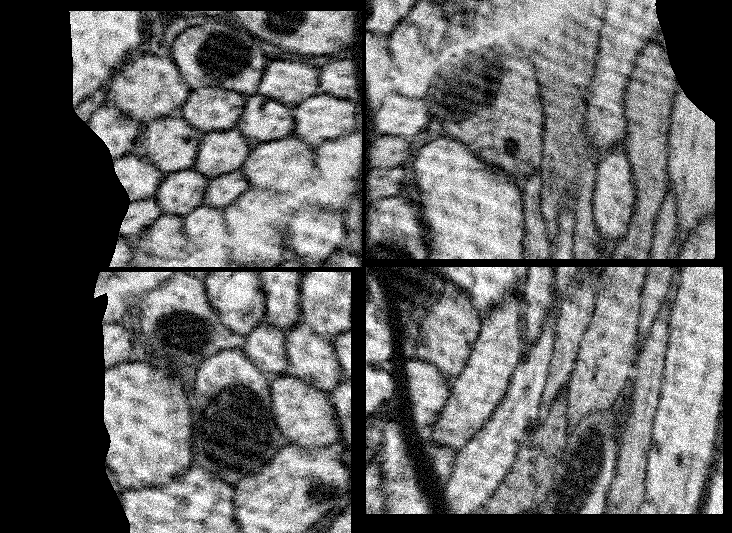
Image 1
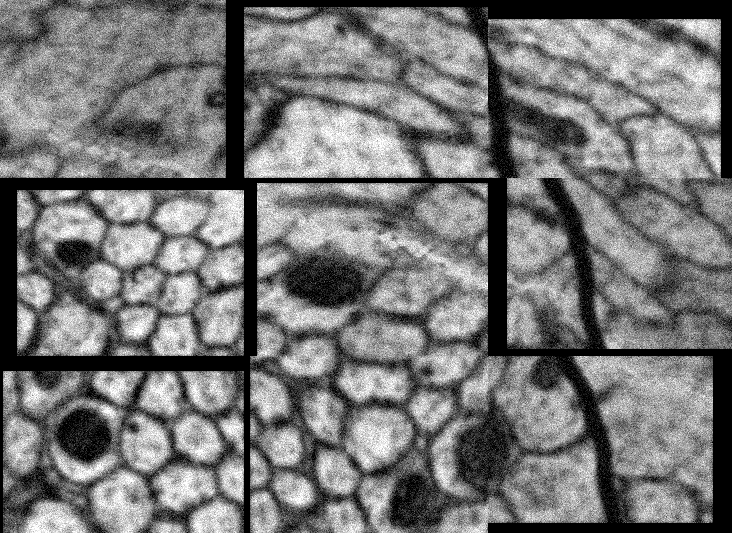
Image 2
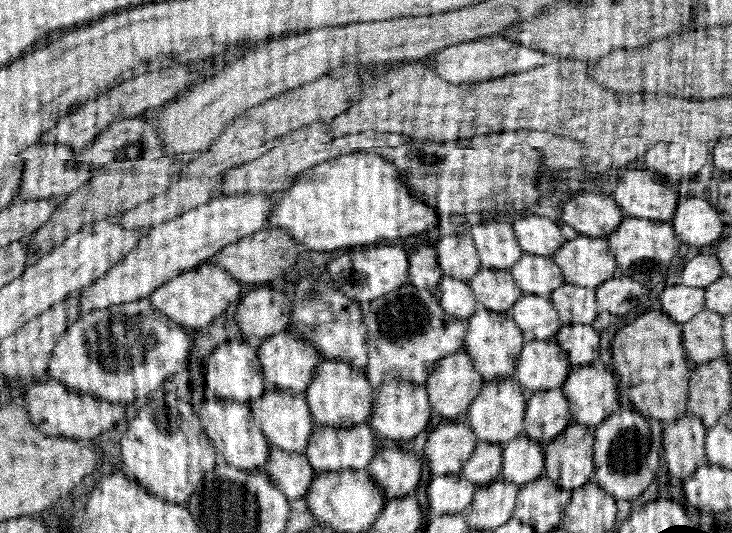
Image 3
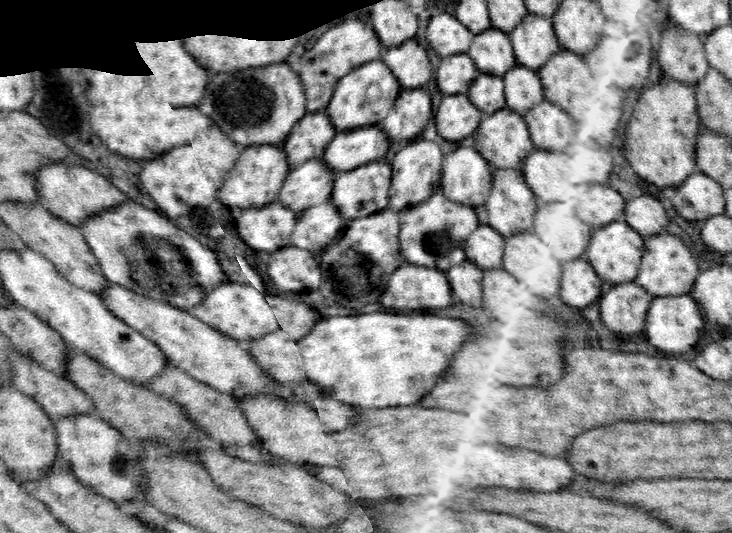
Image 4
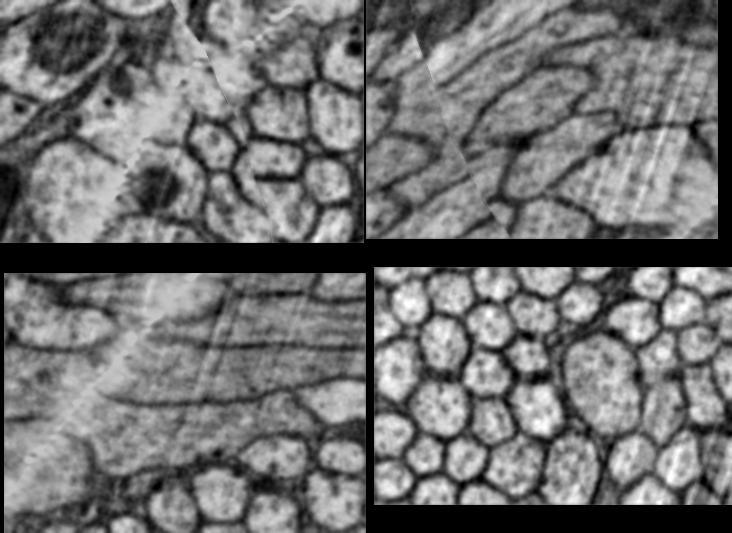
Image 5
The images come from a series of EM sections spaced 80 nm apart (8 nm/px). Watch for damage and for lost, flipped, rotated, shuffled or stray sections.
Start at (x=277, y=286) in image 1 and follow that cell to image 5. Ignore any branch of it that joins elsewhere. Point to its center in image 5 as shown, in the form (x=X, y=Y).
(x=263, y=158)

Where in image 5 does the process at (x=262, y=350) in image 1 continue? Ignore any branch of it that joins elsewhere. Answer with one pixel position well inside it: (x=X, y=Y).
(x=212, y=144)

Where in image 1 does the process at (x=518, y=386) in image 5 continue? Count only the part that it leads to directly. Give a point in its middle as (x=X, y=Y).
(x=287, y=82)

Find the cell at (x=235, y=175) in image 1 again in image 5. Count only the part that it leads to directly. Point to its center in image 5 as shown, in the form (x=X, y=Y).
(x=424, y=457)

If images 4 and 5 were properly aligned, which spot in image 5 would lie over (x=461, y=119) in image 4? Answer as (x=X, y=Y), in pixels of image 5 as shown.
(x=398, y=435)

